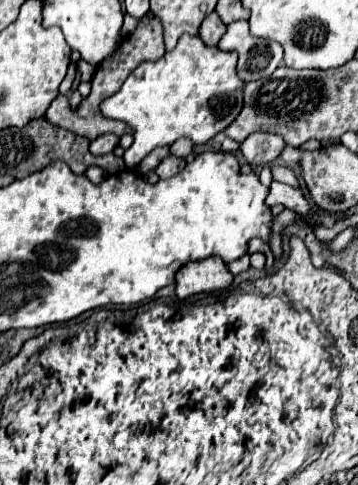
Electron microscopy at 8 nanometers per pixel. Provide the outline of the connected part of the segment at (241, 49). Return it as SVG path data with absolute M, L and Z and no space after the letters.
M246 20L228 24L218 48L238 52L238 76L244 82L268 78L282 62L282 46L278 46L278 42L252 36Z

